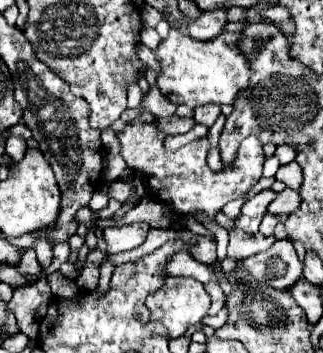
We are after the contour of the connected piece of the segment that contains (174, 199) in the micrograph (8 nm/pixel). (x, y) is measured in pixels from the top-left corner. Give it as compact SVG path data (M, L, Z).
M140 118L128 122L122 132L116 132L116 136L120 140L120 156L126 160L126 164L134 172L140 172L146 178L146 184L152 184L152 194L158 200L170 204L180 216L194 216L196 212L204 212L208 218L214 218L228 202L244 196L244 192L262 176L264 152L262 144L254 136L248 136L248 150L238 150L234 166L226 166L216 174L206 164L206 154L210 148L206 138L196 138L180 150L172 152L164 146L166 134L158 126L158 120L144 122Z

